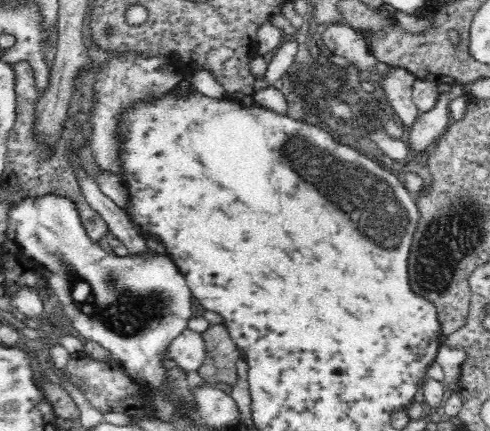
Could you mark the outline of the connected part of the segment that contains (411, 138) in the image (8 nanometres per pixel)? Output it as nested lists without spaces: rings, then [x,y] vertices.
[[[454,85],[449,97],[439,95],[438,102],[432,110],[417,116],[407,138],[408,150],[412,151],[414,156],[423,154],[426,148],[434,145],[437,138],[449,127],[452,119],[448,106],[458,96],[462,96],[462,85]]]

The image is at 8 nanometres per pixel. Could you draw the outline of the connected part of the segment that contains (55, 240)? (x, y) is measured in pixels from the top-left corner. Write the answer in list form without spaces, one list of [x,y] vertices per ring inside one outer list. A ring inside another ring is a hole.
[[[65,194],[25,196],[17,202],[10,202],[6,228],[8,245],[19,248],[27,258],[42,267],[44,278],[62,303],[63,314],[68,316],[74,329],[86,340],[97,342],[109,350],[112,360],[122,366],[134,381],[143,384],[150,394],[156,388],[162,388],[166,384],[162,367],[166,348],[176,336],[188,329],[193,313],[194,297],[176,264],[168,256],[151,249],[126,256],[106,252],[90,239],[76,203]]]

